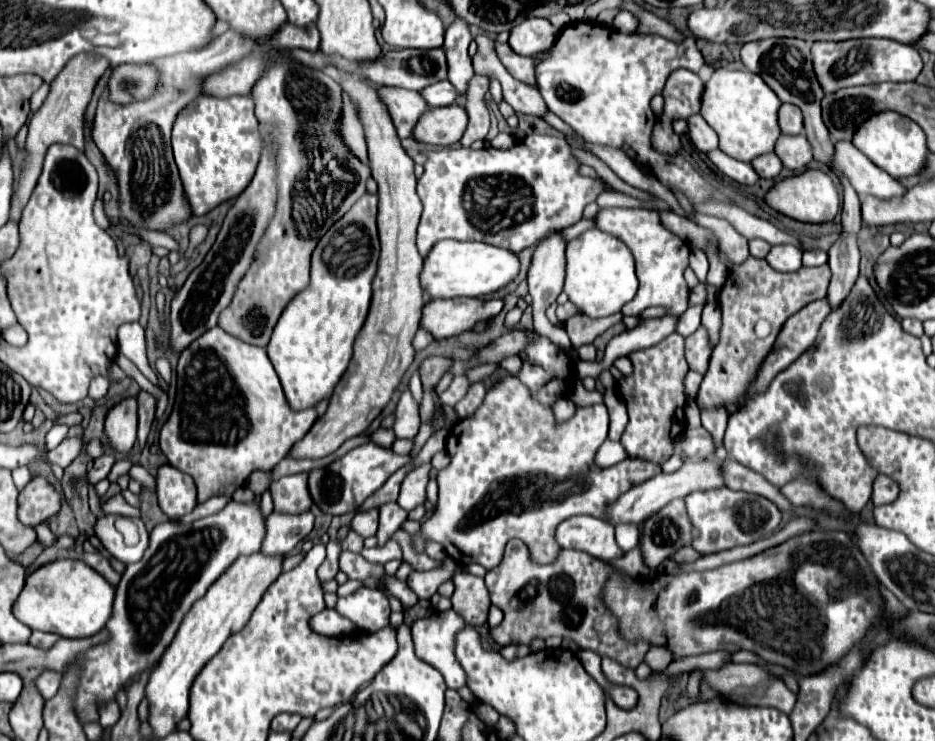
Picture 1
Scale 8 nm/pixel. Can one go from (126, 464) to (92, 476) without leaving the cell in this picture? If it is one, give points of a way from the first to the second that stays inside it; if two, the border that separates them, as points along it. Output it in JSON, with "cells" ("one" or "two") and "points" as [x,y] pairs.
{"cells":"two","points":[[107,478],[117,458]]}

